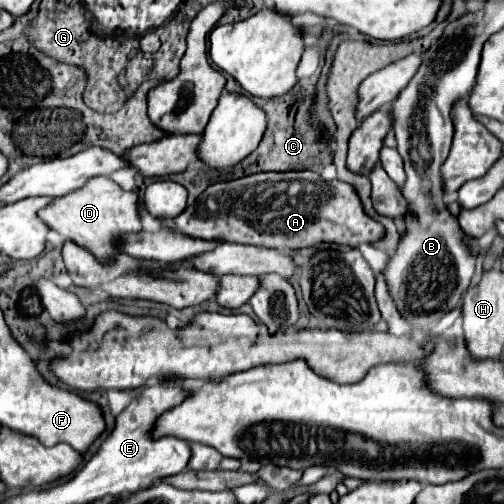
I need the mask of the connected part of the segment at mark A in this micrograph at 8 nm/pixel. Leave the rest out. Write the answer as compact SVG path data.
M313 170L257 172L257 174L243 176L241 180L215 182L183 214L179 214L173 220L161 220L161 224L203 240L221 238L225 242L265 246L265 248L275 248L281 252L293 252L299 248L317 246L319 242L337 242L341 246L357 248L359 244L375 244L385 236L383 224L365 214L361 198L351 184L341 180L327 182Z

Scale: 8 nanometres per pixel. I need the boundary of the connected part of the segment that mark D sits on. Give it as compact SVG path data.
M101 176L89 180L81 190L55 198L39 216L51 230L57 230L63 238L87 248L101 262L113 262L115 254L119 254L121 236L143 230L137 192L125 192L119 184Z

